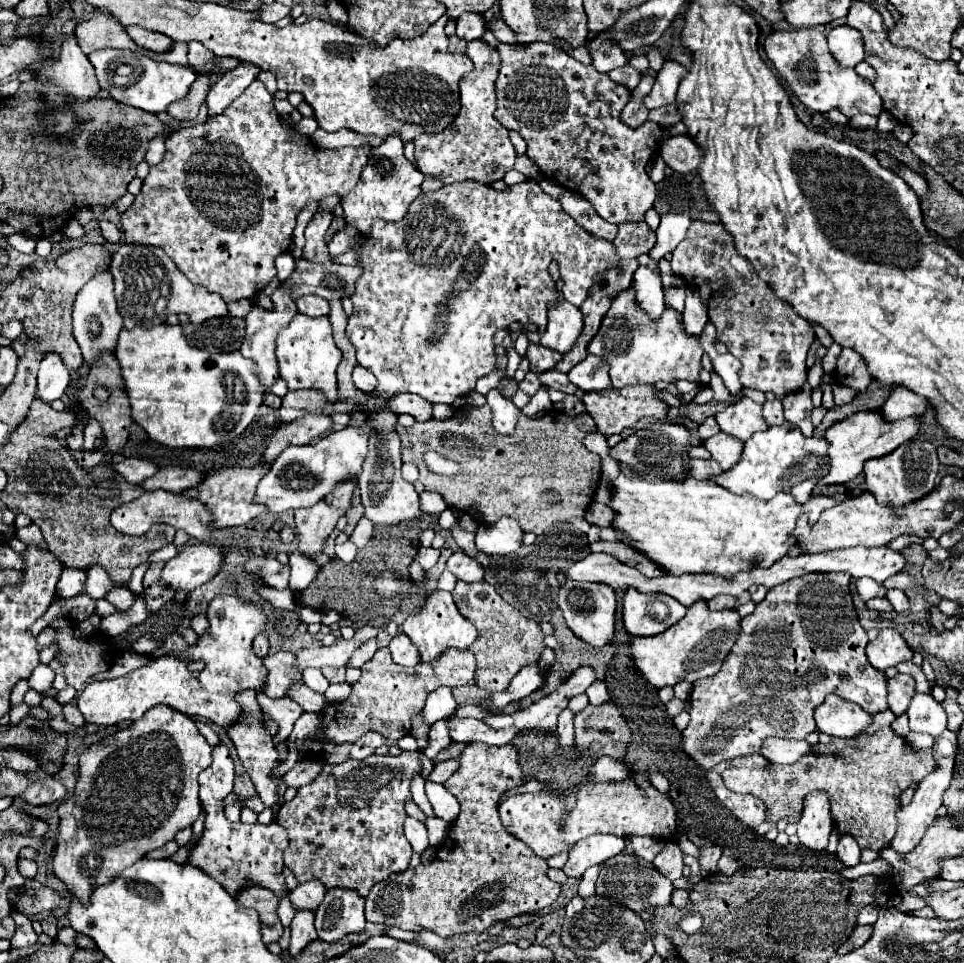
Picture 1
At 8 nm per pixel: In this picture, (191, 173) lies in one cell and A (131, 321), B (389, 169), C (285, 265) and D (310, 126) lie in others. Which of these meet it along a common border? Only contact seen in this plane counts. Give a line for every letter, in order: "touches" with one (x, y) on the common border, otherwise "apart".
A: touches (179, 268)
B: touches (360, 174)
C: touches (274, 262)
D: touches (301, 134)

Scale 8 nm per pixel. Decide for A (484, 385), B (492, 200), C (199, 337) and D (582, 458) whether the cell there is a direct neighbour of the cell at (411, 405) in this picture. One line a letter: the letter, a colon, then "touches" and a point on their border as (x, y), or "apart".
A: apart
B: touches (412, 394)
C: apart
D: touches (424, 421)

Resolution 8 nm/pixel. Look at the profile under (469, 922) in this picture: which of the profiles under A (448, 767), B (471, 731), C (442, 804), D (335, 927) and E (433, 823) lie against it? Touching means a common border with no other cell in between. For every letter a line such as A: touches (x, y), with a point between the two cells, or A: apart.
A: touches (455, 772)
B: touches (487, 743)
C: touches (456, 800)
D: touches (364, 911)
E: touches (446, 836)

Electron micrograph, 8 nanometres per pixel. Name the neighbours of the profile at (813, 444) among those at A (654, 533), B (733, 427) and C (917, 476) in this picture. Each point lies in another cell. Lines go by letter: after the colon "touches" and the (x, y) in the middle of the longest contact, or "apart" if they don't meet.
A: touches (754, 495)
B: touches (756, 432)
C: apart

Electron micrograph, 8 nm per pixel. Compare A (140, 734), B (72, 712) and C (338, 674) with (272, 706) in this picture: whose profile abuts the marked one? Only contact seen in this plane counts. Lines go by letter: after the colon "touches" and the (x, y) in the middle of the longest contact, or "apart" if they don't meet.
A: apart
B: apart
C: apart

